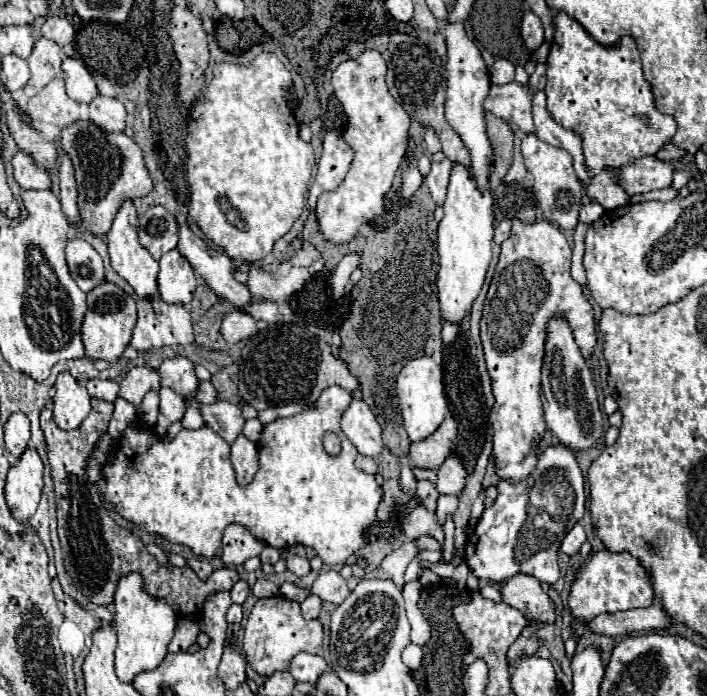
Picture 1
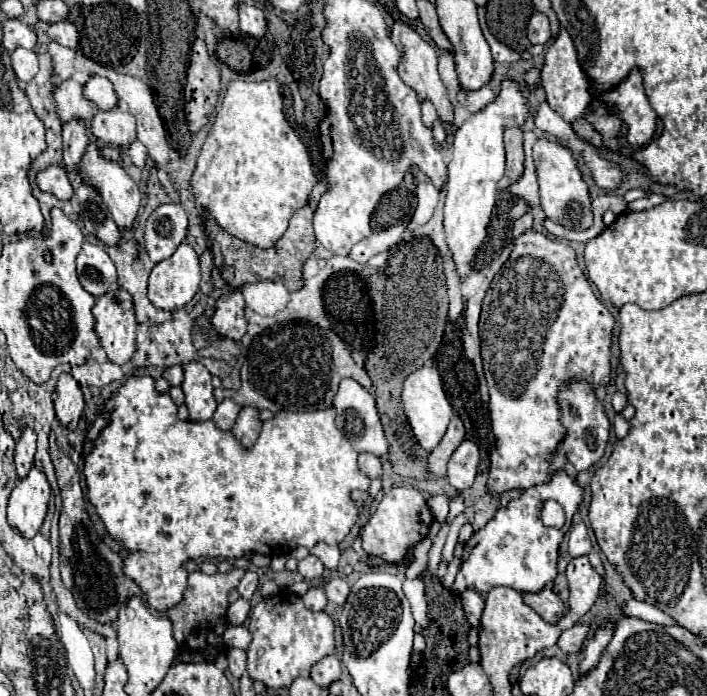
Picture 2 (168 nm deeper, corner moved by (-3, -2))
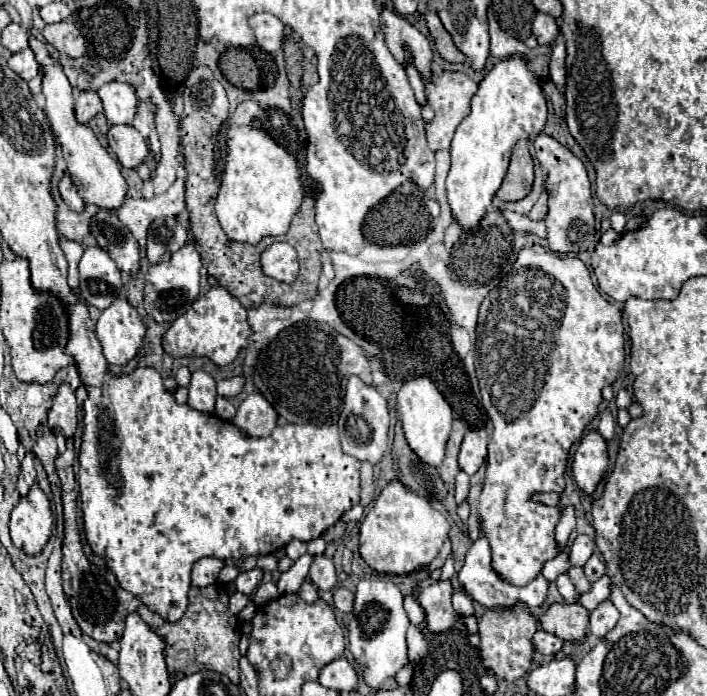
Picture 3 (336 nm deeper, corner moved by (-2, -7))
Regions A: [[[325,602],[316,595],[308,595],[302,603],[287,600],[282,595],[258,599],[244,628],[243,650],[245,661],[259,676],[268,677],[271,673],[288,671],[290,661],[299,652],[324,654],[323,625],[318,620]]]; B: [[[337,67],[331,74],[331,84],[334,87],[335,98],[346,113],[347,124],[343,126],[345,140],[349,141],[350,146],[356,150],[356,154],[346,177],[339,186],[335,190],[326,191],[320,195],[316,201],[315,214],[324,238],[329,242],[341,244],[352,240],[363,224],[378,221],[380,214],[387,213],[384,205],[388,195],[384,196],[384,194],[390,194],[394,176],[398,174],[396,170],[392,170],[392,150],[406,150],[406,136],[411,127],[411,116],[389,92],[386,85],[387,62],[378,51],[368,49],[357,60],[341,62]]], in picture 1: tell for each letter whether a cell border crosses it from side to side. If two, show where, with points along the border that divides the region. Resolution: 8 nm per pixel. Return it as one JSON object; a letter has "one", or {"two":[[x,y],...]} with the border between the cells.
{"A":{"two":[[300,603],[300,612],[306,619],[317,619]]},"B":"one"}

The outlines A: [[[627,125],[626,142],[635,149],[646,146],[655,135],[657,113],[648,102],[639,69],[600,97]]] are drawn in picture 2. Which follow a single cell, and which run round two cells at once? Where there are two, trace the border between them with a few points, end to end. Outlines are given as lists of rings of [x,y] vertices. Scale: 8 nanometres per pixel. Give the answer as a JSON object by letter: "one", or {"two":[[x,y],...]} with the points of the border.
{"A":"one"}

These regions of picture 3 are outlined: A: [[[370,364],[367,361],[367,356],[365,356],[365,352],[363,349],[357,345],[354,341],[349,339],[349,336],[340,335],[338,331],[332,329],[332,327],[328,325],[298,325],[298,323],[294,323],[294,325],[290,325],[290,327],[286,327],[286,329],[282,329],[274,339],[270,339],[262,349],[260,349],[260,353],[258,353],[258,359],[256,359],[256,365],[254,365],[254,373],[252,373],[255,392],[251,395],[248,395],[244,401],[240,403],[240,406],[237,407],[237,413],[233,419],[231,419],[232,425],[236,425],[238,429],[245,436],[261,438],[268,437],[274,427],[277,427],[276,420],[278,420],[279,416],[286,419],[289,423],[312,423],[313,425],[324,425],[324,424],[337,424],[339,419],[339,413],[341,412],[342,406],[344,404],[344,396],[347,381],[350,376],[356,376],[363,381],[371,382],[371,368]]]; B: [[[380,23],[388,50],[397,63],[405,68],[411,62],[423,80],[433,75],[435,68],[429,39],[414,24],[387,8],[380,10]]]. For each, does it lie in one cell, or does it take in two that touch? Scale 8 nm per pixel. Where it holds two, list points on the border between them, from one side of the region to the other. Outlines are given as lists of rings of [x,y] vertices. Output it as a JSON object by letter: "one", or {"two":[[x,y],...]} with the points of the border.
{"A":{"two":[[255,392],[257,391],[271,405],[278,416]]},"B":"one"}

